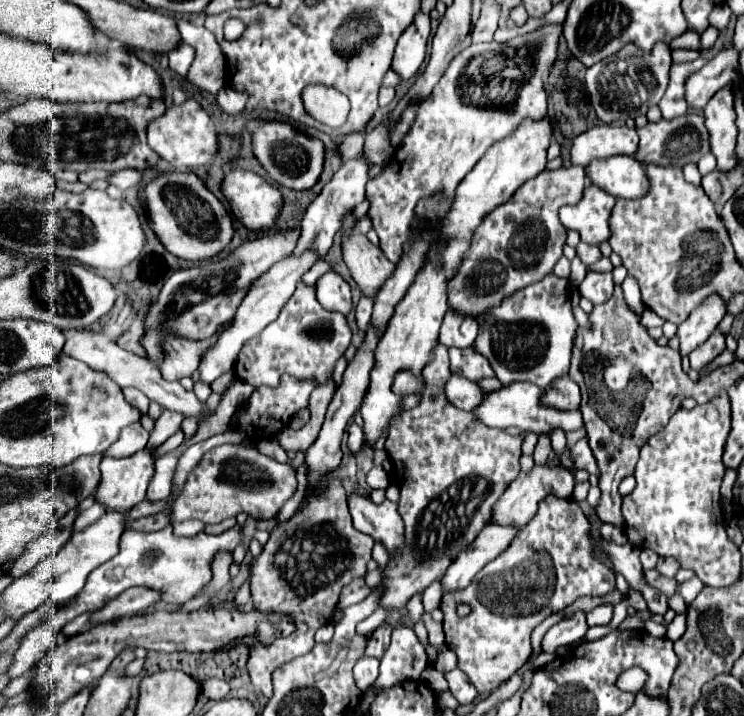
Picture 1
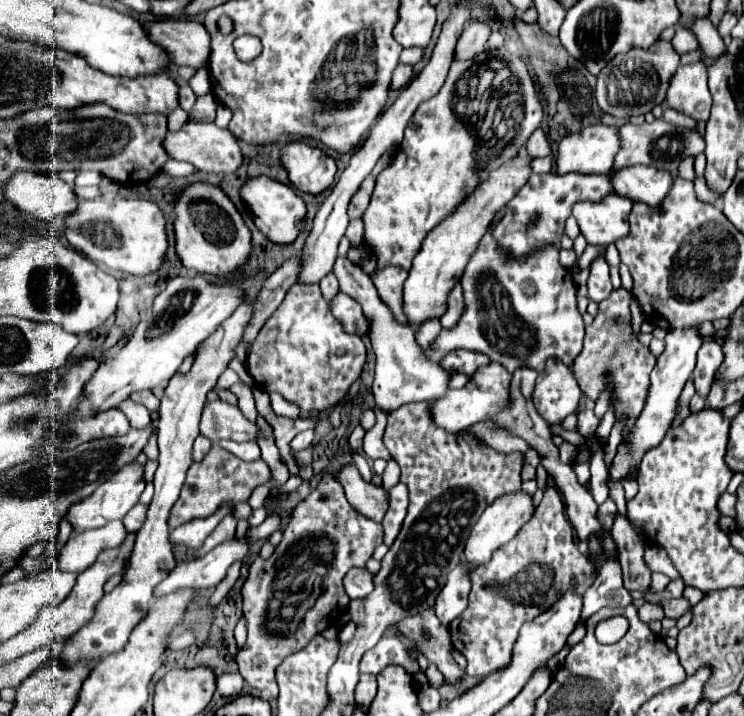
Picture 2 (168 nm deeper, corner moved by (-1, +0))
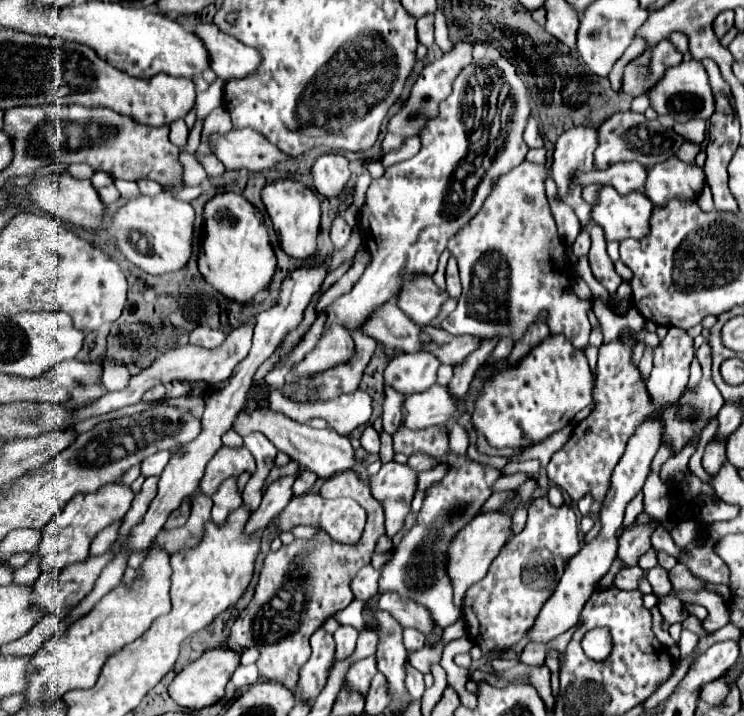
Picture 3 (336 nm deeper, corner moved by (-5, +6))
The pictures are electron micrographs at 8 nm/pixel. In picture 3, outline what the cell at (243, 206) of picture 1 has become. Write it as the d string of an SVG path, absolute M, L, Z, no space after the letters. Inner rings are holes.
M277 178L263 186L261 200L265 204L265 210L273 222L279 244L285 250L285 254L289 254L293 258L311 258L317 248L315 238L319 234L319 218L321 218L319 200L317 200L315 192L297 180Z

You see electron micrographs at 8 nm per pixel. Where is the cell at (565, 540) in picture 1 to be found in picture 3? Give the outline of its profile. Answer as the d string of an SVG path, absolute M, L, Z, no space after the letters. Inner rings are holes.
M539 498L529 506L529 518L525 528L515 534L499 552L499 556L491 562L491 568L487 576L479 582L475 582L463 600L463 620L467 624L467 636L481 648L483 654L493 652L505 652L511 646L515 646L525 632L533 626L535 616L539 614L541 606L549 600L549 596L555 590L557 578L563 576L567 562L581 550L579 542L579 528L577 528L577 516L575 512L563 504L553 506L547 498Z

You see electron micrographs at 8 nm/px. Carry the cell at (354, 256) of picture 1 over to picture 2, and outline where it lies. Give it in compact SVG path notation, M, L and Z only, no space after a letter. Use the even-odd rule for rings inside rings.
M387 266L383 270L373 272L373 284L379 292L379 298L387 304L387 308L393 312L395 320L403 326L407 326L407 316L403 312L403 282L407 280L407 270L397 266Z

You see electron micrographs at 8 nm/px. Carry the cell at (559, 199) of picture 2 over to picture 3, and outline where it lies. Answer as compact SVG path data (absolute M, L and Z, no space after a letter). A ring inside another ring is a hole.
M619 162L605 170L591 170L591 172L579 172L575 180L571 180L571 190L589 184L601 184L601 186L613 186L619 194L627 194L633 190L643 190L645 184L645 168L635 162Z

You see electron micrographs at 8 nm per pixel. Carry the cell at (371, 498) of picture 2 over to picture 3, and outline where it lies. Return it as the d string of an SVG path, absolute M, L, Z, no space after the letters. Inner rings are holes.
M255 408L251 414L239 412L239 416L235 418L233 430L241 436L247 436L251 432L261 432L265 434L277 450L289 454L295 462L307 466L311 472L315 472L321 478L329 478L331 474L339 472L339 470L351 470L355 474L359 474L359 478L363 480L363 484L369 486L369 474L367 468L363 468L357 460L355 460L355 450L349 442L347 436L339 436L335 430L325 428L325 430L313 430L309 424L297 424L295 420L291 420L289 416L285 416L283 412L273 412L269 408Z

